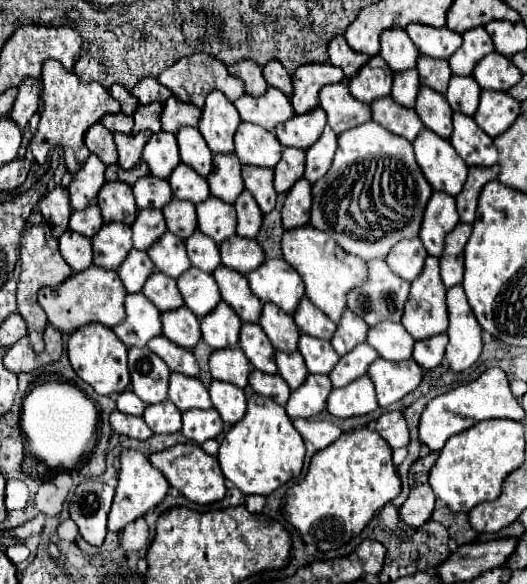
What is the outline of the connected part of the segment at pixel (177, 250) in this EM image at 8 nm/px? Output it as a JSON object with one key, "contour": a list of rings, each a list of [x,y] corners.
{"contour":[[[165,232],[151,248],[149,248],[149,258],[153,260],[155,268],[163,272],[169,278],[179,278],[185,270],[191,268],[191,262],[187,258],[185,242],[177,238],[171,232]]]}

